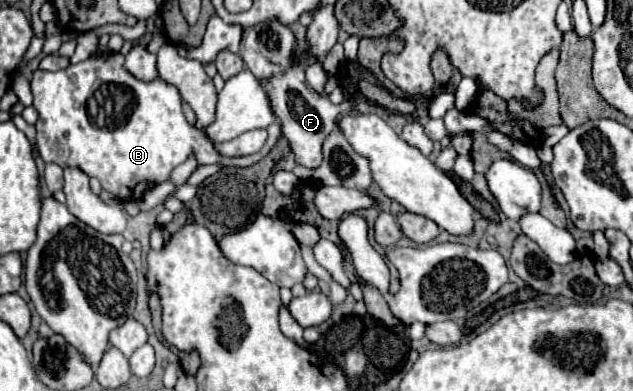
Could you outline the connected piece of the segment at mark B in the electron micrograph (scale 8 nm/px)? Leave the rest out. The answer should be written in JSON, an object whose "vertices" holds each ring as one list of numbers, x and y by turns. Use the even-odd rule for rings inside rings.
{"vertices":[[95,53,89,59,69,65,65,71,43,71,37,69,33,73,33,85,31,91,35,95,35,109,39,113,37,121,37,143,39,143,39,155,45,163,57,163,61,167,77,167,89,177,97,177,101,181,101,187,109,193,113,193,121,201,139,201,145,191,151,187,163,183,169,179,171,171,181,165,191,153,197,155,197,161,207,163,225,163,235,167,249,167,257,161,261,161,277,143,281,137,281,123,273,123,269,127,269,139,265,147,249,155,245,159,225,159,217,155,217,151,211,147,211,143,205,139,201,131,197,131,193,125,187,123,183,111,181,111,181,95,177,87,155,79,151,83,135,79,125,69,125,55,121,53],[95,73,97,73,97,123,95,123,95,111,93,111,93,97,95,97]]}

